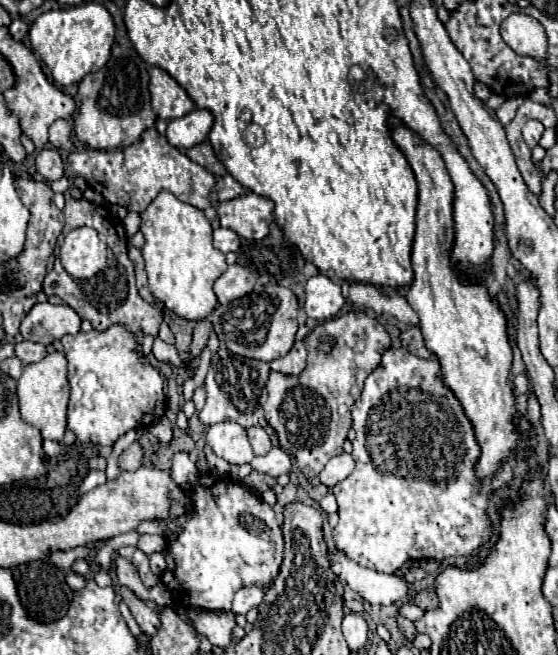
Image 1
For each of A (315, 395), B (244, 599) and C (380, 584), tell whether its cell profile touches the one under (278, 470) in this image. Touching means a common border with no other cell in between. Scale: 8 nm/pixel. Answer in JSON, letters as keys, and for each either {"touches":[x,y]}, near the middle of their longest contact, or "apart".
{"A":{"touches":[285,450]},"B":"apart","C":"apart"}

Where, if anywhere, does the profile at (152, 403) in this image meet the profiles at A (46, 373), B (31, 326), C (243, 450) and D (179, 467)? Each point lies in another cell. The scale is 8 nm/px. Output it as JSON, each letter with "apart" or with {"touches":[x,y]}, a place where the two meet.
{"A":{"touches":[69,387]},"B":{"touches":[69,334]},"C":"apart","D":"apart"}

